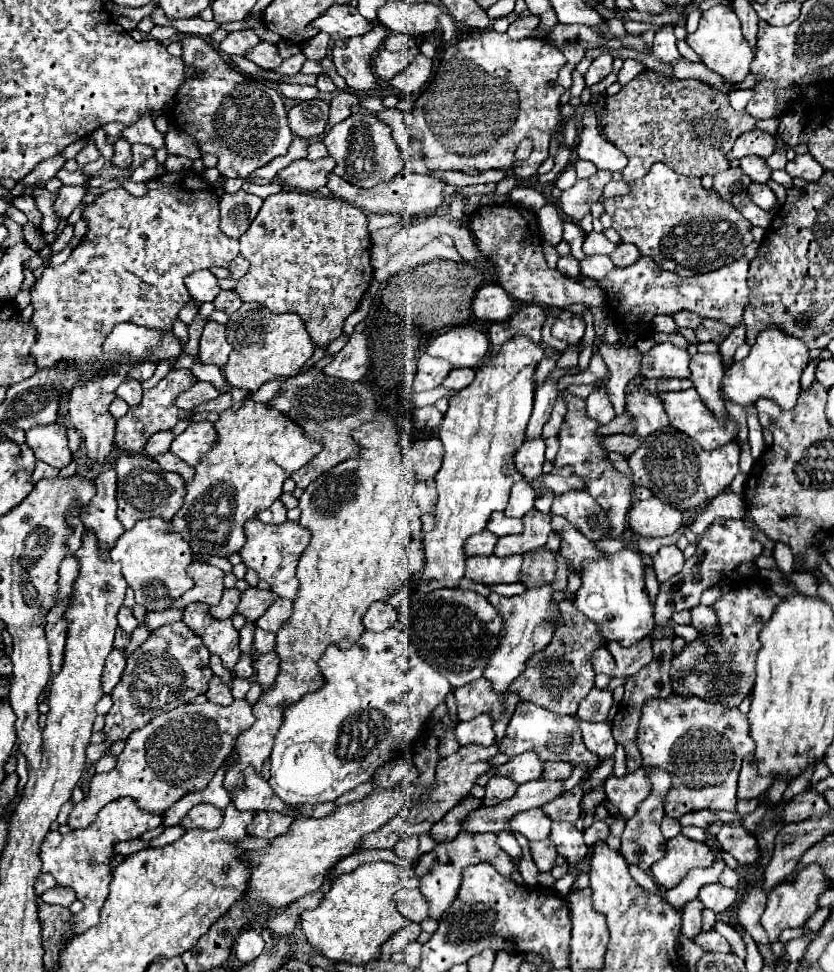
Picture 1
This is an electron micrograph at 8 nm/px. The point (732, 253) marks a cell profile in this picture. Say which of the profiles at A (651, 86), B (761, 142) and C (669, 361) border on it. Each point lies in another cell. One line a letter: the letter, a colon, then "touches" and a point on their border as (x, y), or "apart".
A: touches (670, 167)
B: apart
C: apart

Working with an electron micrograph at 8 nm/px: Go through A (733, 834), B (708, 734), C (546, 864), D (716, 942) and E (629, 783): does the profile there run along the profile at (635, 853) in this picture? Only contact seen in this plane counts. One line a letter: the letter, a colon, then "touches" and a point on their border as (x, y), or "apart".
A: apart
B: touches (669, 784)
C: apart
D: apart
E: touches (647, 797)

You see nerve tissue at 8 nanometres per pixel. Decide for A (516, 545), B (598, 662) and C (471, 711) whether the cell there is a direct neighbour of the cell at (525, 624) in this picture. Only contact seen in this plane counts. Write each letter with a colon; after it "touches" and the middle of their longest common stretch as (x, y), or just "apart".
A: apart
B: apart
C: touches (492, 688)

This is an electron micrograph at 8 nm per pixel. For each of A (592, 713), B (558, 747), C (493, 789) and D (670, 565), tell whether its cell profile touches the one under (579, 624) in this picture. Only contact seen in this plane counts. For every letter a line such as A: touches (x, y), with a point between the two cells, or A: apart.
A: touches (582, 699)
B: touches (546, 708)
C: apart
D: apart

